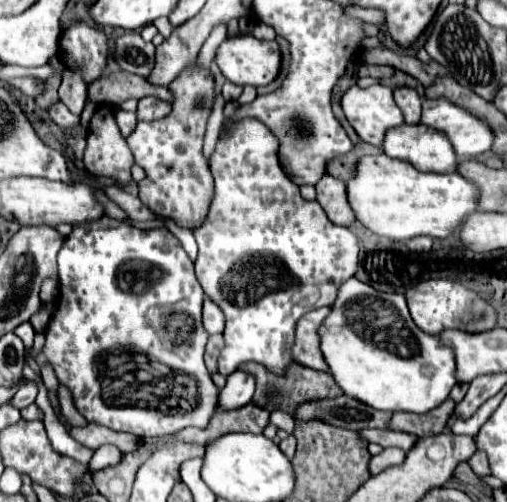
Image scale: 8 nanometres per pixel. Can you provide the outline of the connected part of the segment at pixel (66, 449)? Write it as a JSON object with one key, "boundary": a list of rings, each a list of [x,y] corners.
{"boundary":[[[26,354],[24,357],[25,362],[22,375],[38,383],[39,390],[35,403],[44,413],[43,424],[45,424],[45,428],[47,428],[47,436],[49,436],[49,440],[51,440],[51,446],[53,446],[59,454],[63,454],[63,456],[75,458],[75,460],[81,462],[81,464],[89,464],[89,460],[93,458],[93,452],[95,452],[95,450],[91,450],[91,448],[87,448],[87,446],[83,446],[83,444],[79,444],[77,440],[71,438],[67,426],[61,424],[61,420],[59,420],[59,418],[55,416],[55,412],[53,412],[48,397],[48,391],[43,384],[42,378],[29,367],[26,361]]]}

